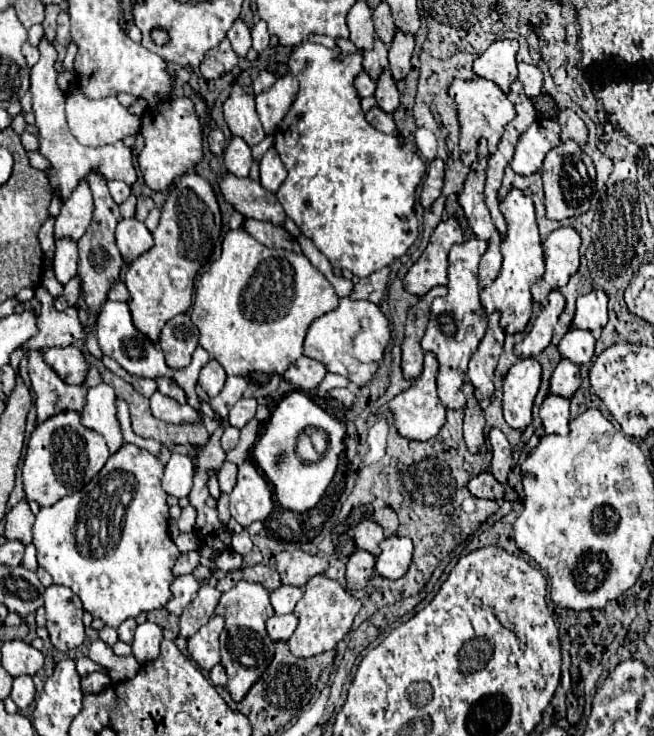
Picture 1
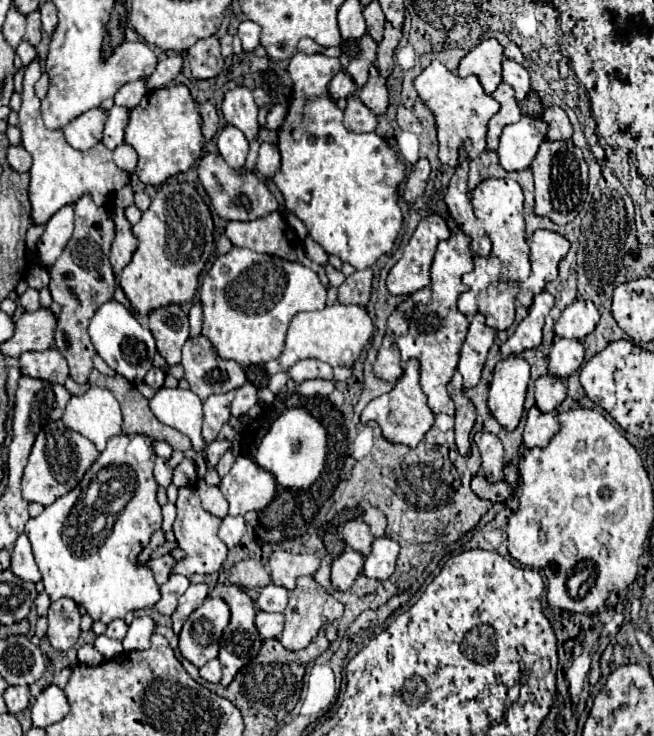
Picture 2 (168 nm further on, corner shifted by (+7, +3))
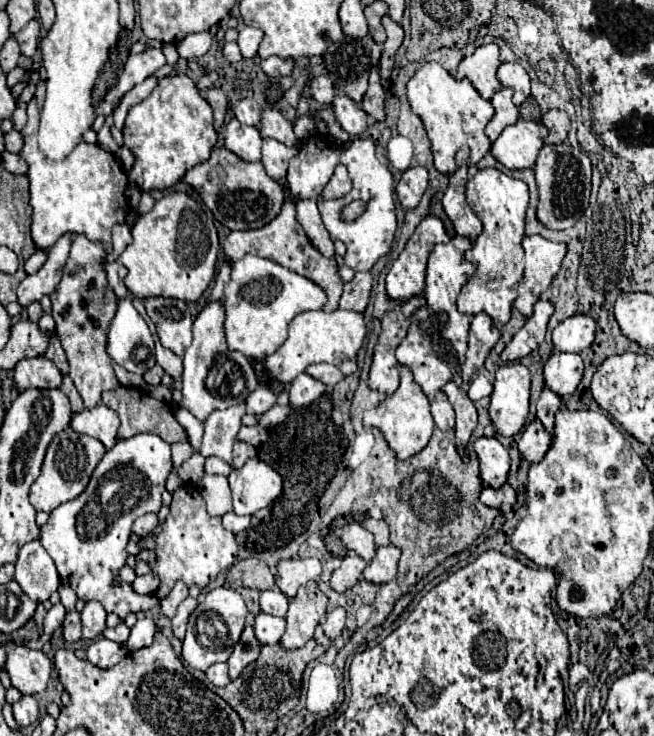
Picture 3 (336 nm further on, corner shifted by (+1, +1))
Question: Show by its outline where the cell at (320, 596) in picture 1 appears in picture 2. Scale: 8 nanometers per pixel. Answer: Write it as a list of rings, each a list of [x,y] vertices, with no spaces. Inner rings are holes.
[[[304,576],[298,580],[296,588],[290,592],[290,600],[284,610],[286,626],[278,640],[282,642],[284,648],[288,648],[292,652],[304,650],[318,636],[318,632],[324,624],[330,624],[330,622],[342,618],[342,614],[344,614],[344,604],[338,602],[330,592],[326,592],[312,576]]]

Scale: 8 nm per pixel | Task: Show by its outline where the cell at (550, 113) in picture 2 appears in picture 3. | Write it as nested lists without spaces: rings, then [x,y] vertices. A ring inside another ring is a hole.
[[[548,110],[542,116],[542,124],[548,128],[546,144],[562,144],[566,140],[568,128],[570,128],[570,118],[562,110]]]

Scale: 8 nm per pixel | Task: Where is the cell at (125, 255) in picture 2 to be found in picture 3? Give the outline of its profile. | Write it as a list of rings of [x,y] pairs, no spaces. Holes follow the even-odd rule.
[[[110,262],[106,266],[106,278],[110,288],[116,294],[116,300],[122,300],[128,296],[128,288],[124,286],[124,276],[126,276],[126,268],[120,262]]]

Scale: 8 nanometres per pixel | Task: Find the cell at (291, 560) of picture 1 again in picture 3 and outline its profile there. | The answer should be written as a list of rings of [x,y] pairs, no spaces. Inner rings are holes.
[[[290,558],[276,566],[276,584],[288,596],[294,598],[300,586],[318,580],[322,574],[322,564],[316,558]]]

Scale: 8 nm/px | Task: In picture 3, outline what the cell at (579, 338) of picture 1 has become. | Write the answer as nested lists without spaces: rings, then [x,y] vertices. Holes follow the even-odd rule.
[[[554,352],[544,364],[544,384],[560,398],[568,398],[576,392],[582,380],[582,358],[578,354]]]

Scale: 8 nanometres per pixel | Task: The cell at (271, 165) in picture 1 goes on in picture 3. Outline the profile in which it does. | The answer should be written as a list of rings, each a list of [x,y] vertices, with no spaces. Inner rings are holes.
[[[266,138],[262,146],[262,164],[266,168],[266,174],[274,180],[282,180],[288,170],[290,158],[298,152],[298,148],[288,148],[278,140]]]

